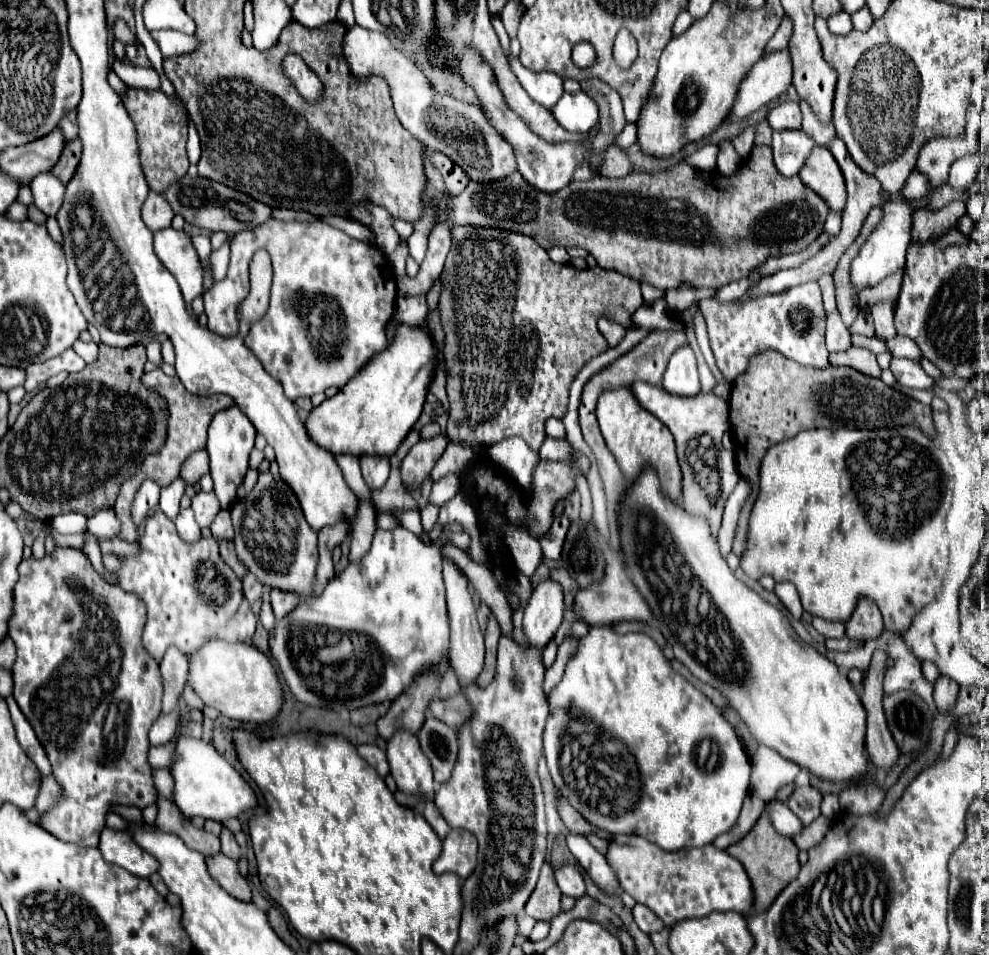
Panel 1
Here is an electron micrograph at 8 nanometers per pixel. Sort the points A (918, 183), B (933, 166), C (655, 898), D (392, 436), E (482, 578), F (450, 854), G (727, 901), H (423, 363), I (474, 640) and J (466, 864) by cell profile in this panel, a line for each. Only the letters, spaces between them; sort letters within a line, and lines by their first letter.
A
B
C G
D H
E
F J
I

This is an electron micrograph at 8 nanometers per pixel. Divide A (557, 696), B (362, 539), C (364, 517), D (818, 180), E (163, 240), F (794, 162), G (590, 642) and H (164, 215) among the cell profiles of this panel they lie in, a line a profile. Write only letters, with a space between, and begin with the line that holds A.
A G
B C
D
E
F
H

